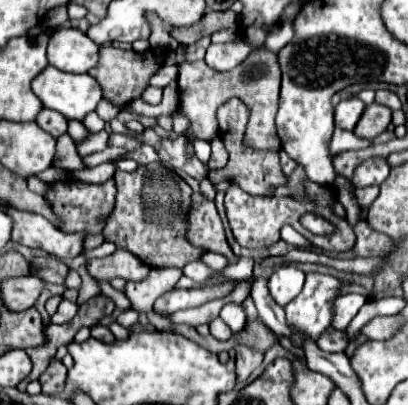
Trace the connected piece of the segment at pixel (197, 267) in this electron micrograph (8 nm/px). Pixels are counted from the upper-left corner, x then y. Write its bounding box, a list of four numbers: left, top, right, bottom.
[182,260,212,284]

